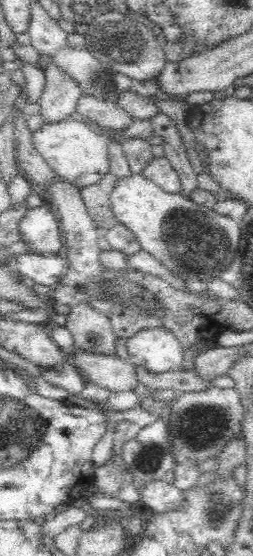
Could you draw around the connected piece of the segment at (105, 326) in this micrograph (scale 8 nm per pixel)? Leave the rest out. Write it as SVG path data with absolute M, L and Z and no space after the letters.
M86 301L71 307L67 314L65 327L73 336L77 348L91 350L100 354L115 354L116 340L108 316L90 307Z

